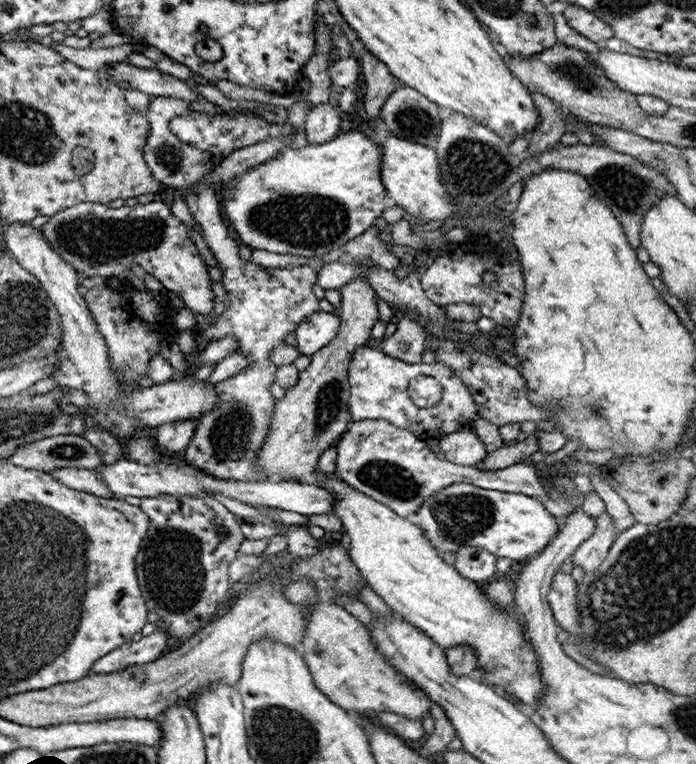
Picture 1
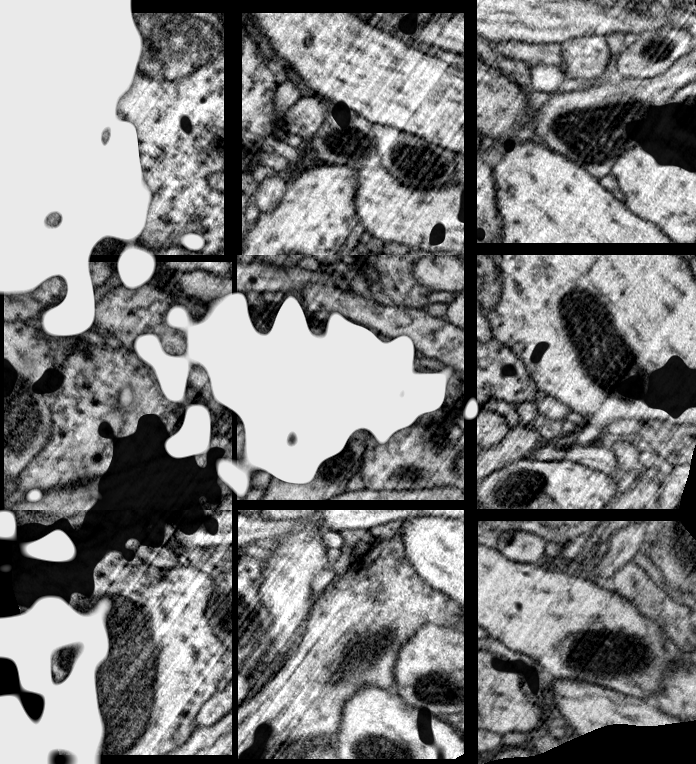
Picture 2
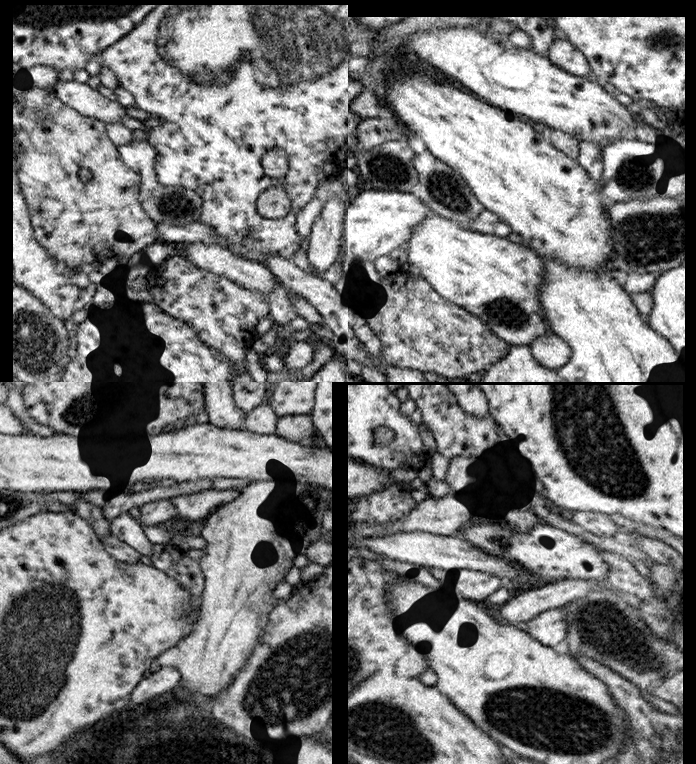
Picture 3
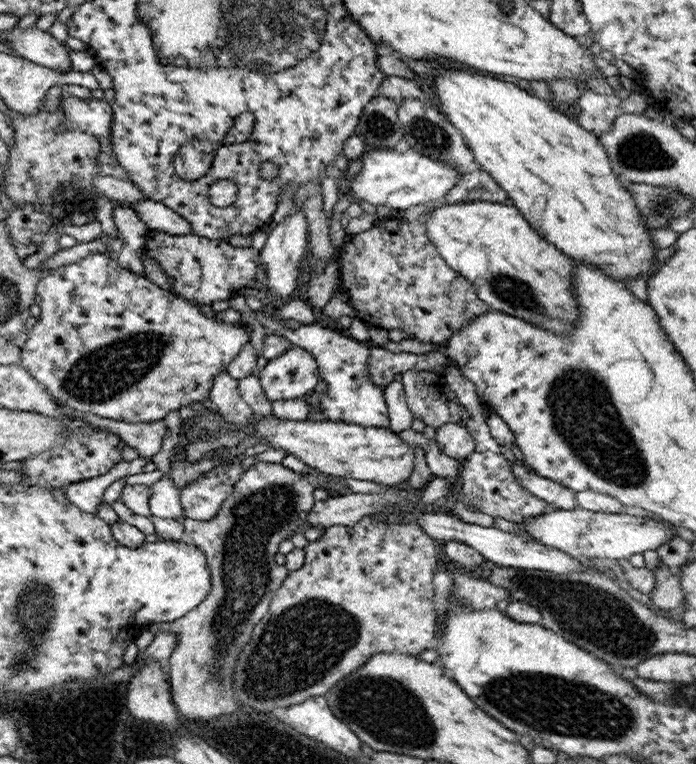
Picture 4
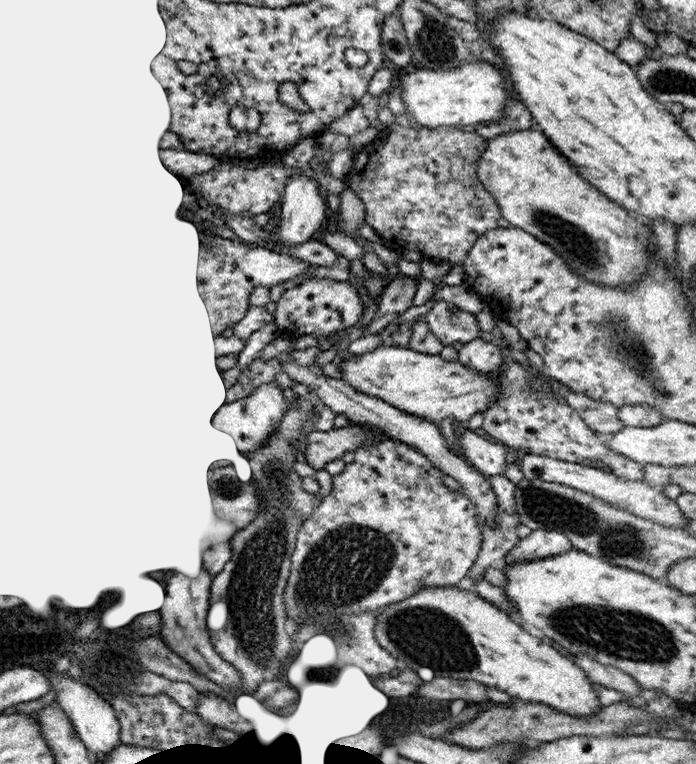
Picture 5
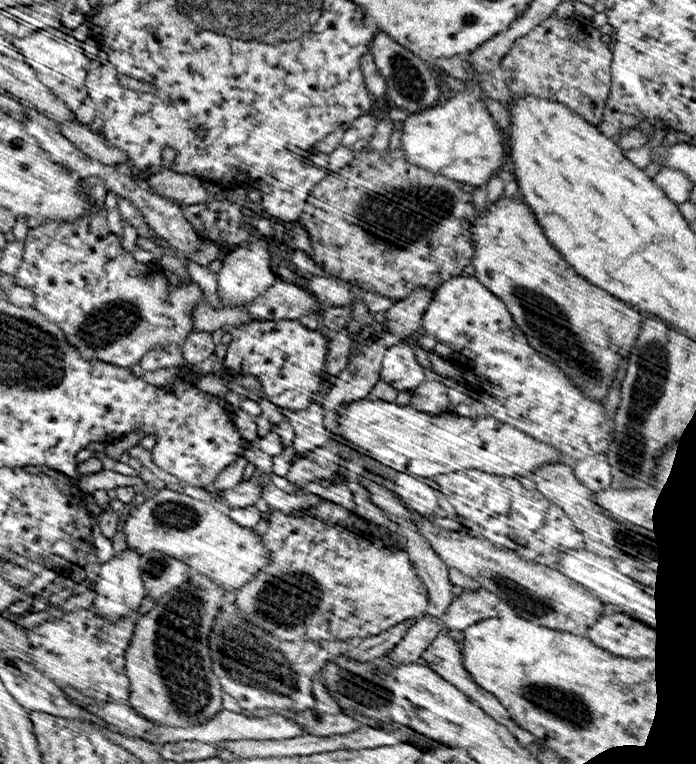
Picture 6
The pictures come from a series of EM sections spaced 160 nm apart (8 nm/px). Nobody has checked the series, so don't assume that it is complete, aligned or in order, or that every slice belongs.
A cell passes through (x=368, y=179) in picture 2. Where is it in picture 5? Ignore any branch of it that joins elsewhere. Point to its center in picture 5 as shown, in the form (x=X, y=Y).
(x=538, y=193)

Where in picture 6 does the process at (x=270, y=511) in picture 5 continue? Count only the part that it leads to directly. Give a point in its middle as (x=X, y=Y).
(x=167, y=665)

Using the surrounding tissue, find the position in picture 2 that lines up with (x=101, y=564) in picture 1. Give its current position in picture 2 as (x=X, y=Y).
(x=169, y=629)

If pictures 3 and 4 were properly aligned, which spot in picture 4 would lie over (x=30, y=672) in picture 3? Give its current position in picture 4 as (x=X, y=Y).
(x=24, y=642)

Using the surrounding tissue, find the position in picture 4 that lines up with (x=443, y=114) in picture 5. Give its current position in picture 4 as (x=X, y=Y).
(x=419, y=191)

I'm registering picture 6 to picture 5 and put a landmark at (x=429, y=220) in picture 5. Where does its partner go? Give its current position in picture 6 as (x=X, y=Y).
(x=395, y=267)

